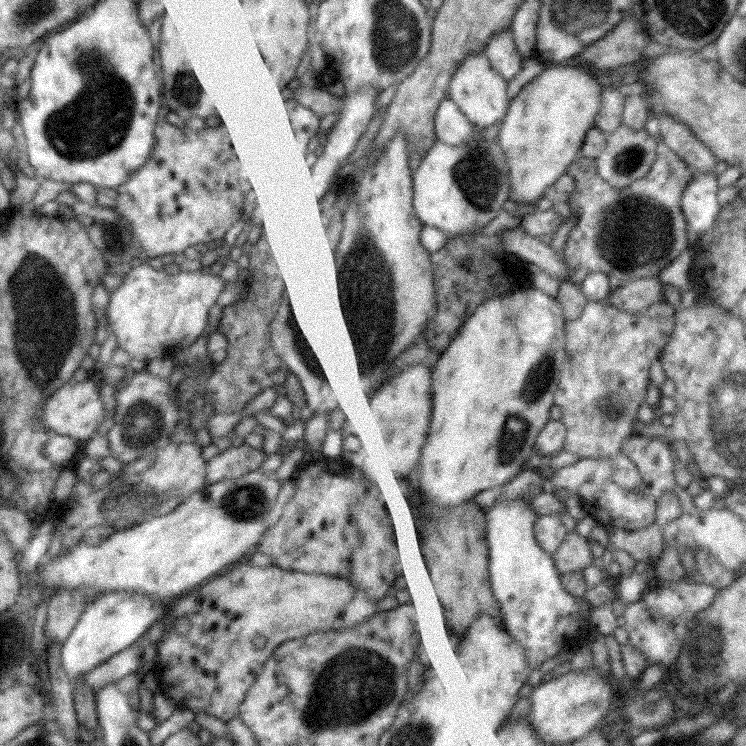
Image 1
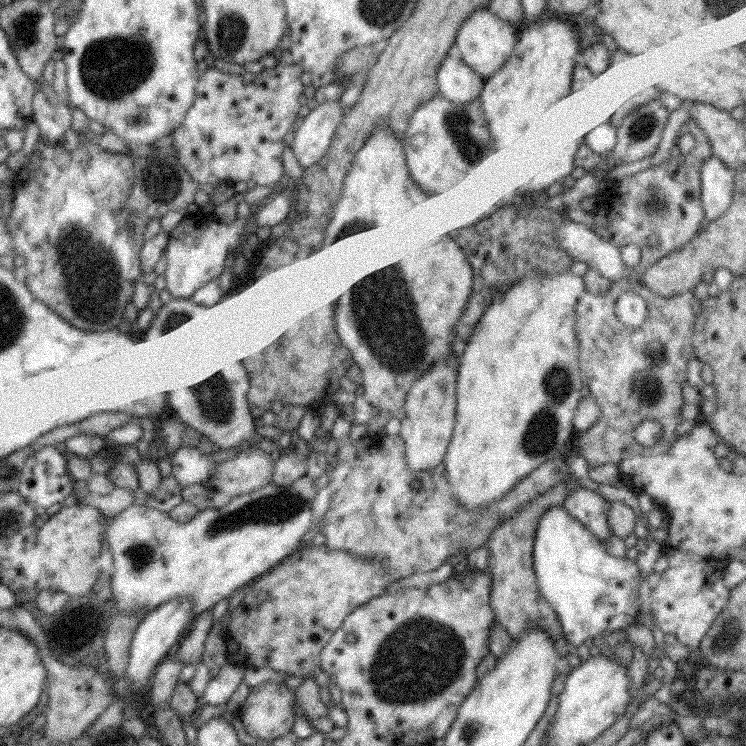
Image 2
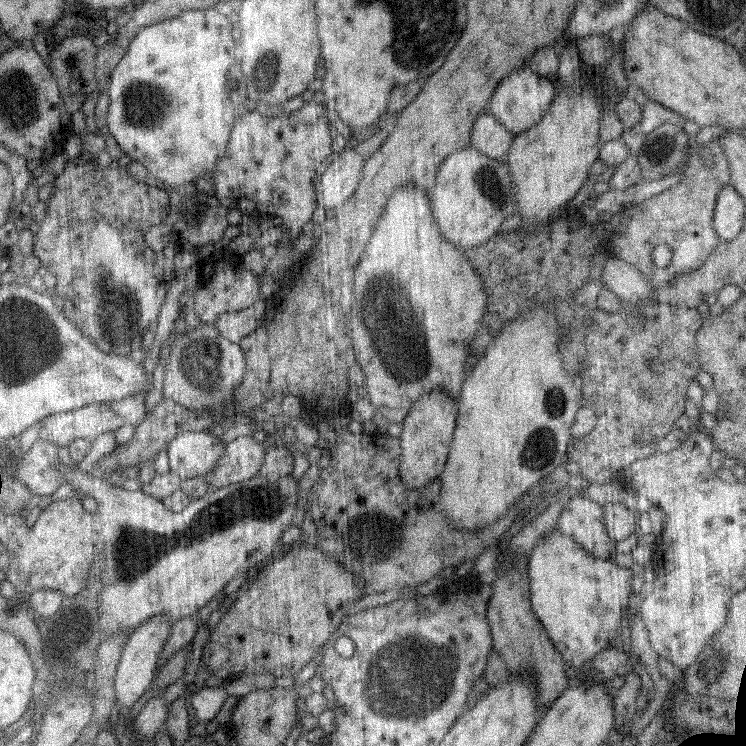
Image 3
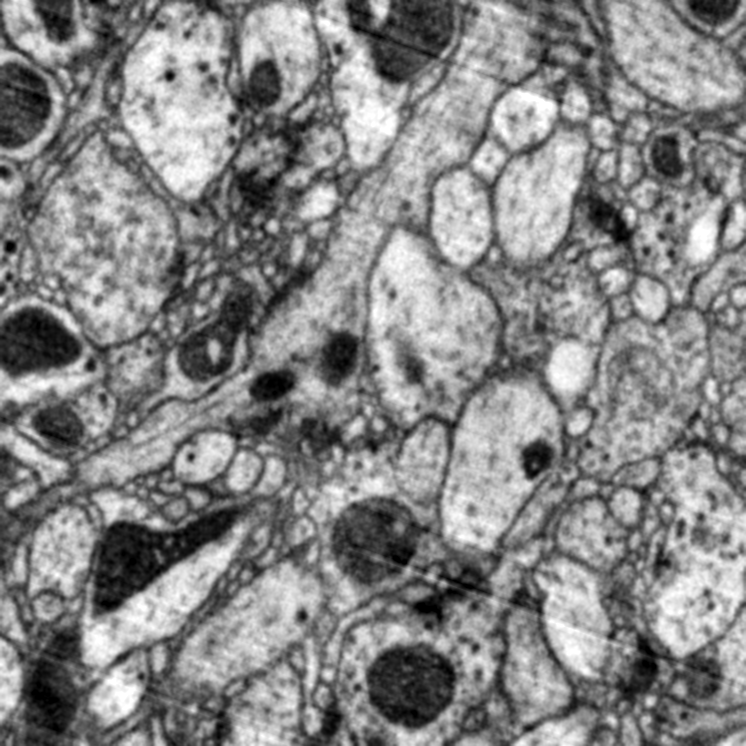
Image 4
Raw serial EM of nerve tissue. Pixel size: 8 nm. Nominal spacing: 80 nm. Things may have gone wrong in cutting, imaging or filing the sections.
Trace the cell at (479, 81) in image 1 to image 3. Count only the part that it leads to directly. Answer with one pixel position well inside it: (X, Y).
(522, 98)

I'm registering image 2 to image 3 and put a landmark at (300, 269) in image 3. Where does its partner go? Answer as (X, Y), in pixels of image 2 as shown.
(273, 231)

